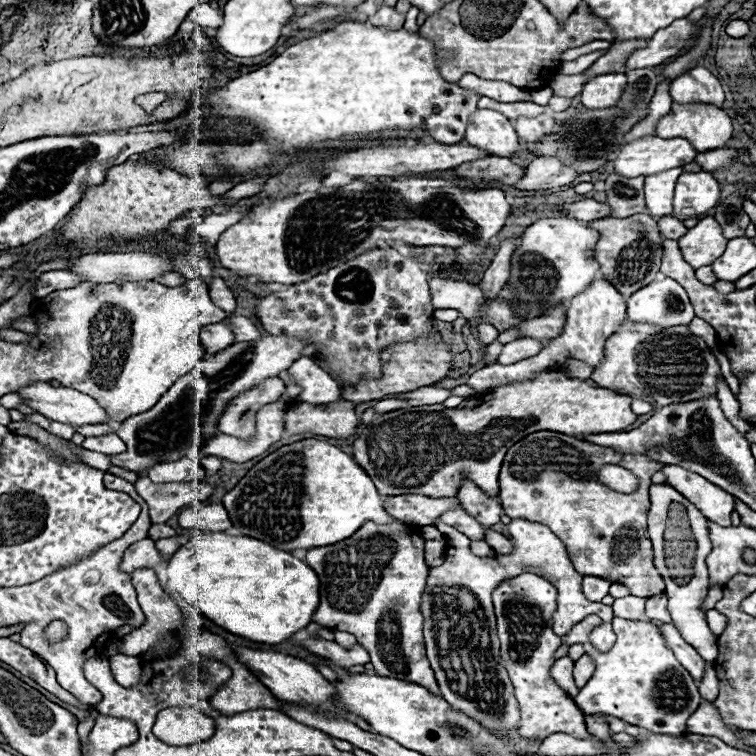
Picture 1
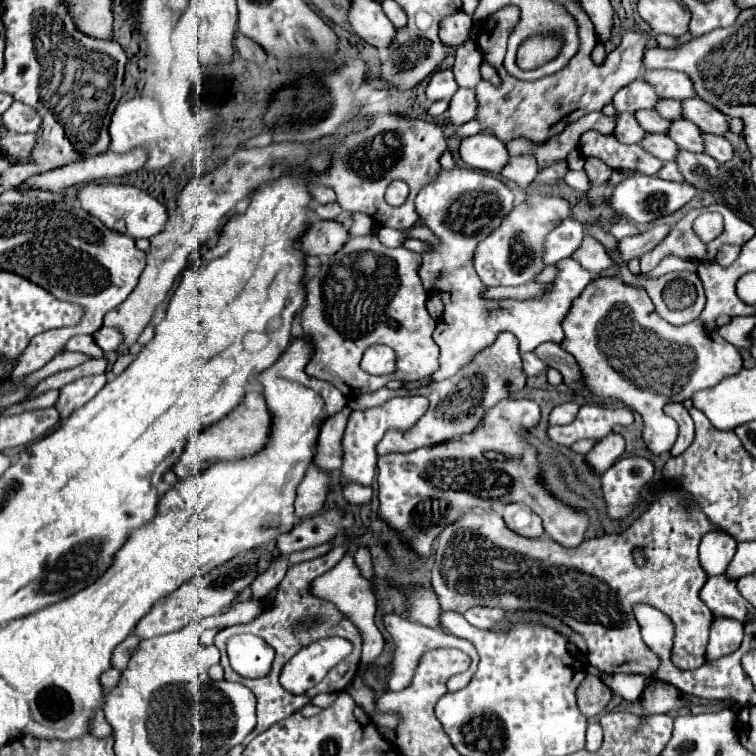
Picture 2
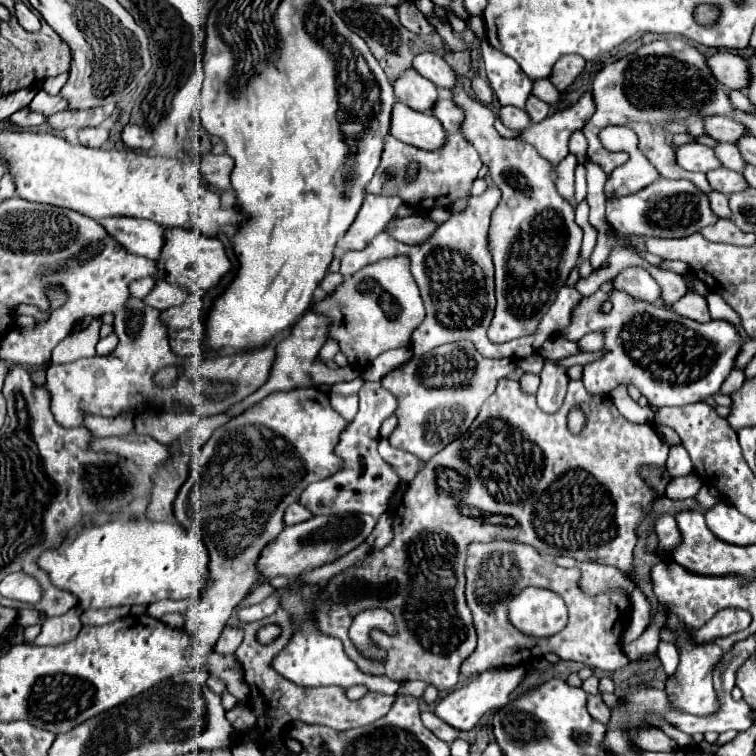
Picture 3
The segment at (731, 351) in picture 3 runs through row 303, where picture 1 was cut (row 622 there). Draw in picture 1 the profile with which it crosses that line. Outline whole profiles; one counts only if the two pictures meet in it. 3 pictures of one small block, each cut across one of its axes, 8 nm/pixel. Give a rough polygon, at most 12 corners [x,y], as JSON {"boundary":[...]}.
{"boundary":[[600,616],[566,634],[596,662],[574,698],[656,734],[682,736],[702,698],[646,620]]}

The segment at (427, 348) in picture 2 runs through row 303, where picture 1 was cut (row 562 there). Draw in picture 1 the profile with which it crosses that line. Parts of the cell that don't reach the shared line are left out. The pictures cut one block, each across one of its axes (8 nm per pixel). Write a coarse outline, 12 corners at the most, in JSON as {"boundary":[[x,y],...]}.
{"boundary":[[364,524],[310,548],[314,622],[440,696],[424,538]]}

